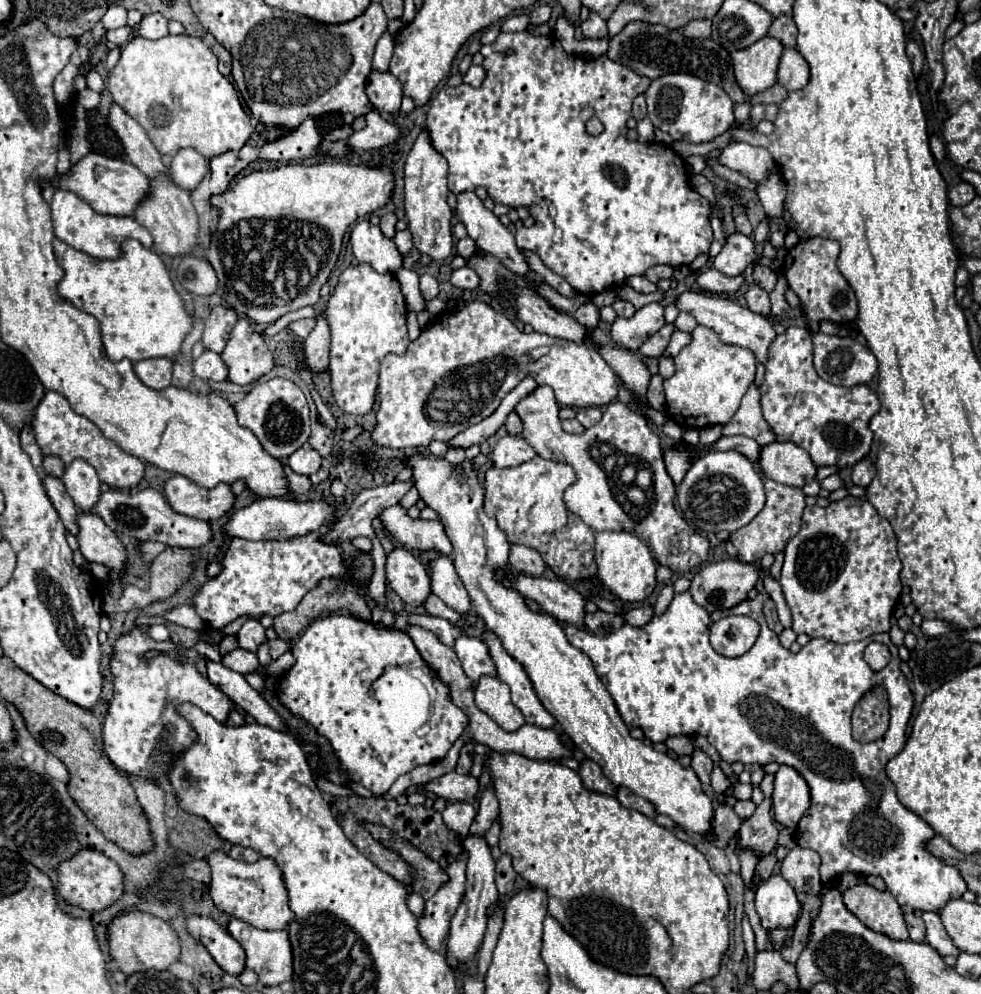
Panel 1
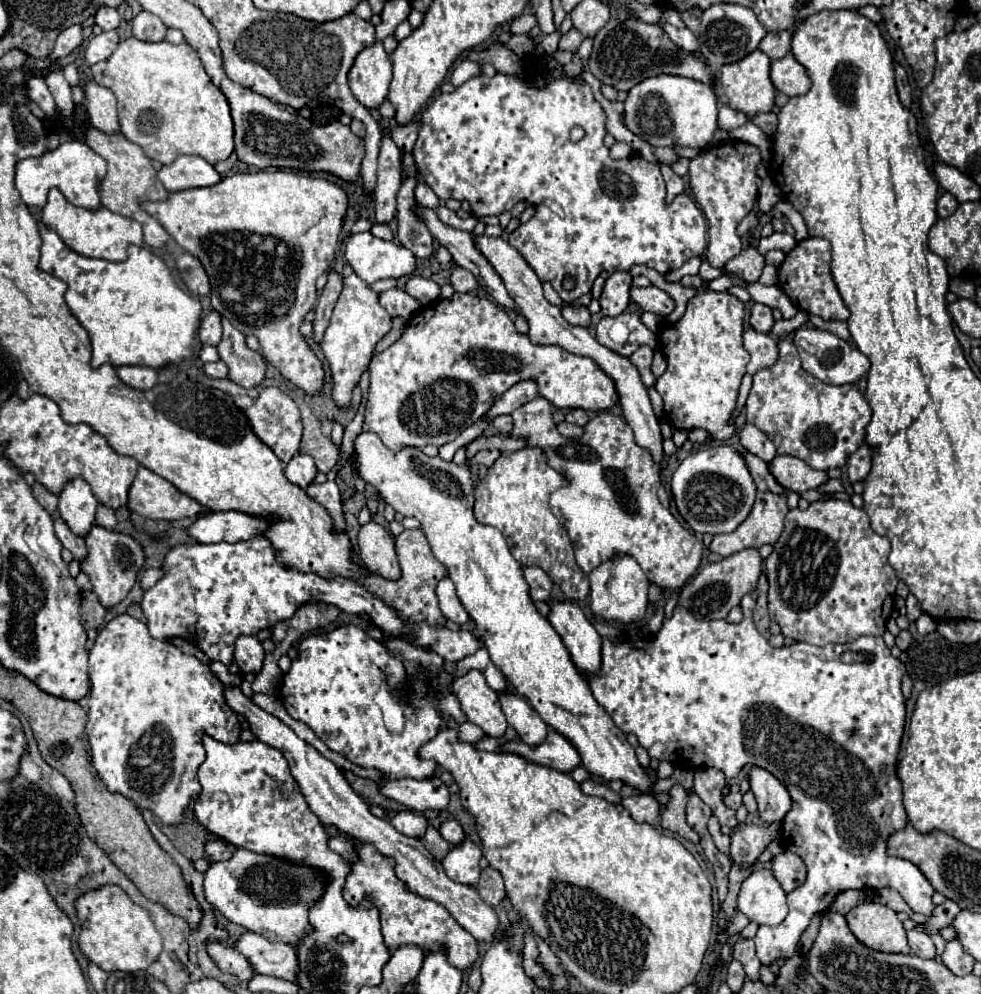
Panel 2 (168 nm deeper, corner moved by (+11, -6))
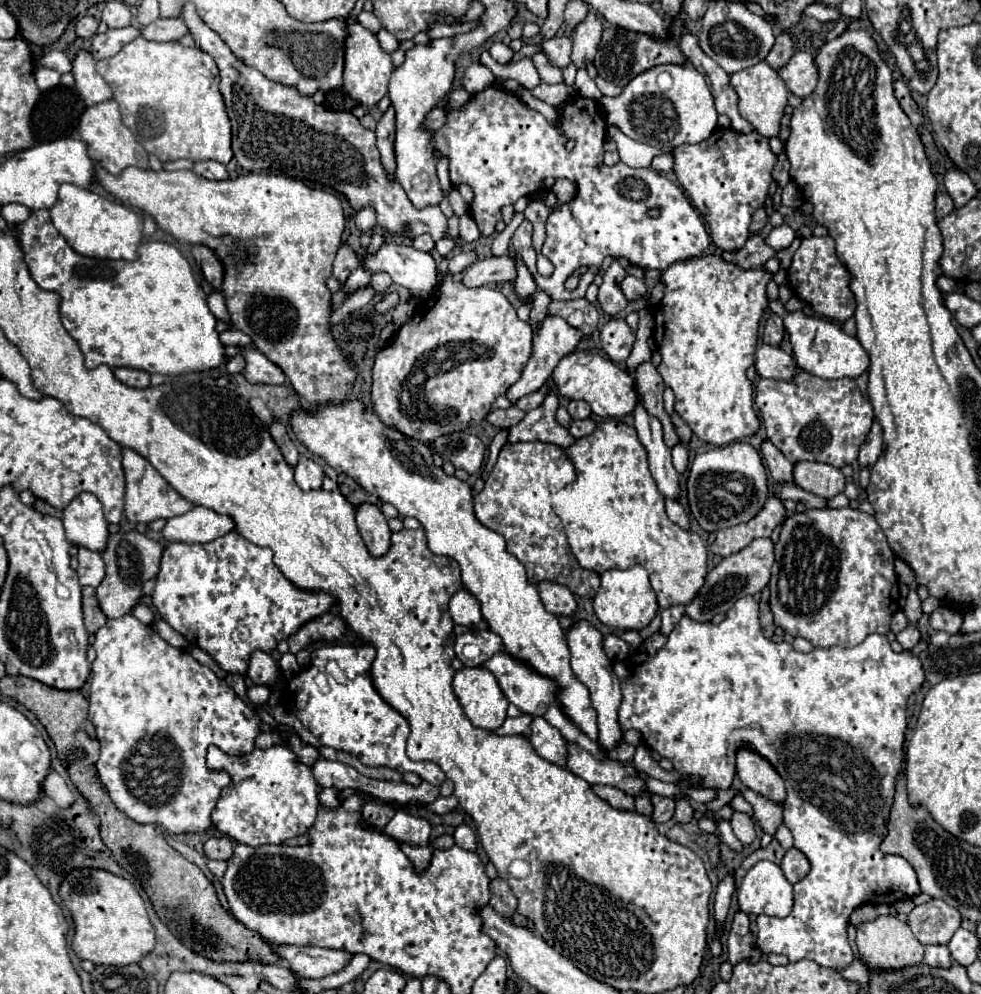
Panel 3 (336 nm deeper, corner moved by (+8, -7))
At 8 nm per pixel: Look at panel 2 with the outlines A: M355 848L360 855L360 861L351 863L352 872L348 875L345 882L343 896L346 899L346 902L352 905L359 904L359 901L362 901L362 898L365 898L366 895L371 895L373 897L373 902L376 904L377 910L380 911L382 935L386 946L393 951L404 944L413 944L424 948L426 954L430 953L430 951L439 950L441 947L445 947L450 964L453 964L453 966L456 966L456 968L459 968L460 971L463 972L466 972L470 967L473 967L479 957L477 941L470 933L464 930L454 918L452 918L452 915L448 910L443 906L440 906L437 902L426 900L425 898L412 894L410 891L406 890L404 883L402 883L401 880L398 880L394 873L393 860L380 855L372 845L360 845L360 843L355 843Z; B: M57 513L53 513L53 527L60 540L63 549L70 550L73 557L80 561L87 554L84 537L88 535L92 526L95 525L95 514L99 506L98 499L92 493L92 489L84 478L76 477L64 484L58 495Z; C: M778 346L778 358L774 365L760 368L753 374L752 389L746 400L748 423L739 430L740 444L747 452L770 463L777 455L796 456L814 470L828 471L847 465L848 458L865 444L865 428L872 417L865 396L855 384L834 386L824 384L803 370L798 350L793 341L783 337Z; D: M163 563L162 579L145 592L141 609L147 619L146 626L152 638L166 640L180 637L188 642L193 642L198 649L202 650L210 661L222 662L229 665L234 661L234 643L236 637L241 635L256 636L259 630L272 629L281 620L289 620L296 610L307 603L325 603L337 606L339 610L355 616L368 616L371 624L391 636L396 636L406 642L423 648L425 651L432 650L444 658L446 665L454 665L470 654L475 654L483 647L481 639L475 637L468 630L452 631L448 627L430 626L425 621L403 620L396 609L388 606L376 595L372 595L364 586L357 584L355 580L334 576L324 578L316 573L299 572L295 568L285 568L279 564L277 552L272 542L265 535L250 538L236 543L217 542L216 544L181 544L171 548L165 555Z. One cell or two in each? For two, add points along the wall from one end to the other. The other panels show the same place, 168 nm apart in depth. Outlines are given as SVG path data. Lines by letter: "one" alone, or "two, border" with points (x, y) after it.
A: one
B: two, border (58, 512), (61, 519), (75, 533), (83, 537)
C: two, border (748, 423), (755, 425), (765, 435), (775, 448), (777, 454)
D: one

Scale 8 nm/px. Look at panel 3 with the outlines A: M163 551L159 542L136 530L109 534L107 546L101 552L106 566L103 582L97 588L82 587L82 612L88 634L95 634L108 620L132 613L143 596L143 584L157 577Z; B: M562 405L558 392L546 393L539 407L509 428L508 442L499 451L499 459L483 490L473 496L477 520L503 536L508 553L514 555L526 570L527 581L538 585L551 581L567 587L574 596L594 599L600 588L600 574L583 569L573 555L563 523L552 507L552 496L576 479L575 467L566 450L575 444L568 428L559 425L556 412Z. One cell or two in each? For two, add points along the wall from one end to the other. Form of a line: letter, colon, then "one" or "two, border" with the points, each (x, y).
A: two, border (96, 588), (95, 593), (98, 605), (108, 619)
B: two, border (508, 442), (540, 440), (558, 444), (565, 450)

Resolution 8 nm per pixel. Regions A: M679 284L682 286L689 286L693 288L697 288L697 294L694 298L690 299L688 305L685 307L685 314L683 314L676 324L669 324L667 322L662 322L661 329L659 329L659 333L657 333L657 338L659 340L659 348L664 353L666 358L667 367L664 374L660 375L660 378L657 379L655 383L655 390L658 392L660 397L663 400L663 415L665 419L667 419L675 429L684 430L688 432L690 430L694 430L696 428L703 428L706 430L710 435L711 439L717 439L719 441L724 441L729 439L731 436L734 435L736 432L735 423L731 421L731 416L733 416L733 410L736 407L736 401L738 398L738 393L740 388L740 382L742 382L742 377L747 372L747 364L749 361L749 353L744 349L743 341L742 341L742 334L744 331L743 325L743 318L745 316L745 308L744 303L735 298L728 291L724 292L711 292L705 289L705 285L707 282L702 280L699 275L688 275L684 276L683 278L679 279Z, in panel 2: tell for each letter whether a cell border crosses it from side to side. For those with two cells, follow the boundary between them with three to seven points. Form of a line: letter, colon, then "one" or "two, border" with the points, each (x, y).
A: one

